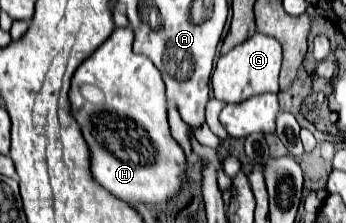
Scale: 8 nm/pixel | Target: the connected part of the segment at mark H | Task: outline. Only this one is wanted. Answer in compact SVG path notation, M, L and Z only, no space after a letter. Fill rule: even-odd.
M118 27L110 39L78 67L70 87L70 103L92 151L94 179L122 201L164 205L174 201L188 183L188 161L170 133L162 75L148 57L132 53L132 43L132 29ZM116 71L124 77L122 85ZM82 85L98 87L104 95L104 105L86 101L80 93Z

